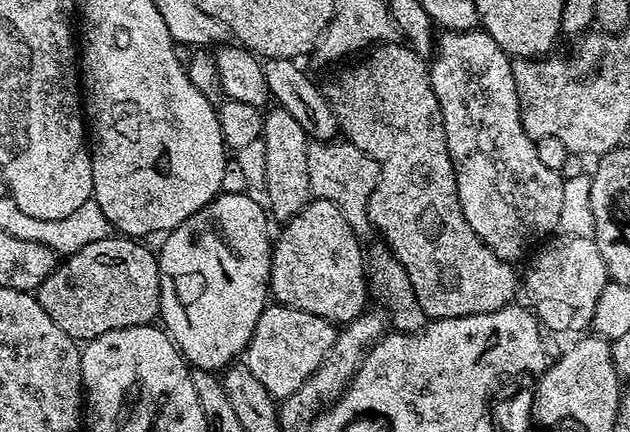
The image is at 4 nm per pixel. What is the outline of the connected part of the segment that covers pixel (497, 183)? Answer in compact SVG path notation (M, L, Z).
M483 28L474 30L444 30L443 33L435 39L434 57L430 62L428 75L434 88L434 96L438 96L438 104L442 108L444 117L444 127L446 128L446 144L450 152L450 160L454 163L454 172L456 173L456 183L458 184L458 200L462 204L462 212L466 216L466 224L474 228L474 232L498 256L503 262L519 263L520 257L529 253L528 246L535 247L541 240L547 239L560 225L562 216L562 188L564 187L564 178L561 171L554 168L546 168L542 160L538 160L538 148L535 141L524 131L524 125L520 119L520 101L518 100L518 88L514 84L514 72L512 71L513 59L495 42Z

